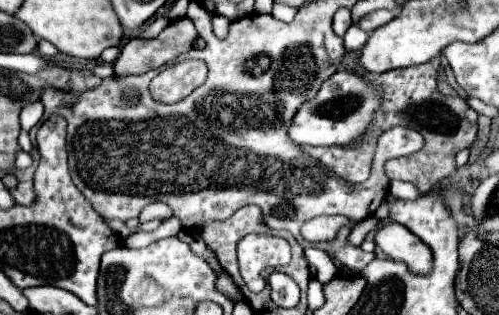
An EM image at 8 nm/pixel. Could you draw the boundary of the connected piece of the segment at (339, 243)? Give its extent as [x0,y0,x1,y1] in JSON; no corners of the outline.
[315,227,375,271]

